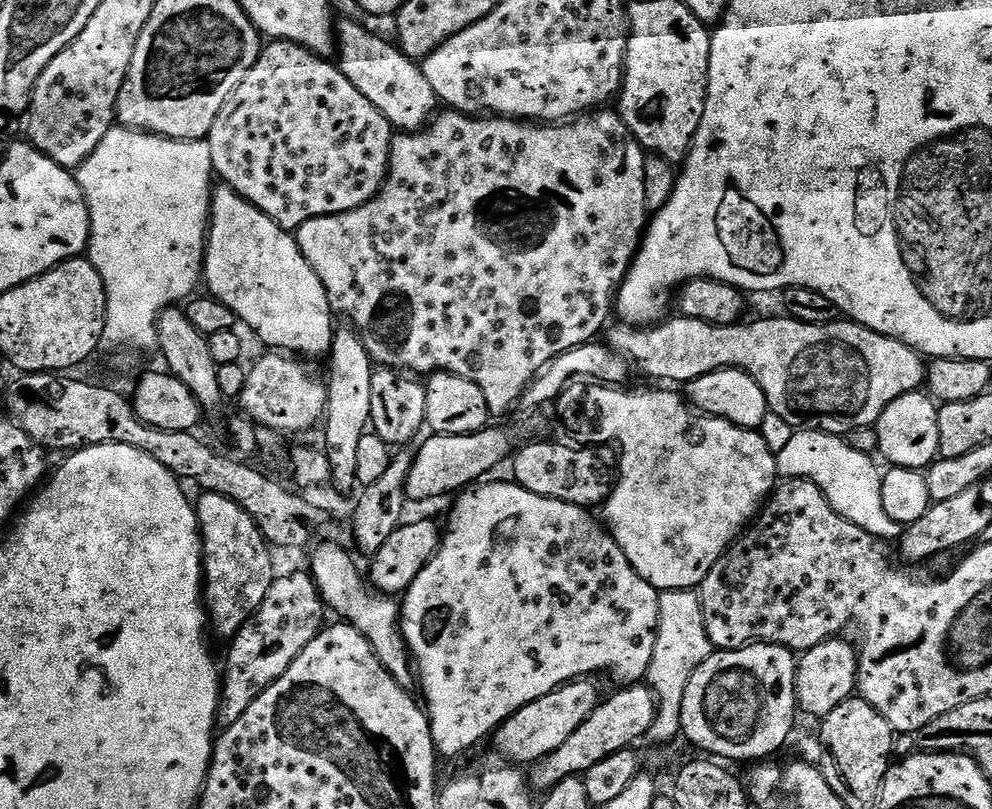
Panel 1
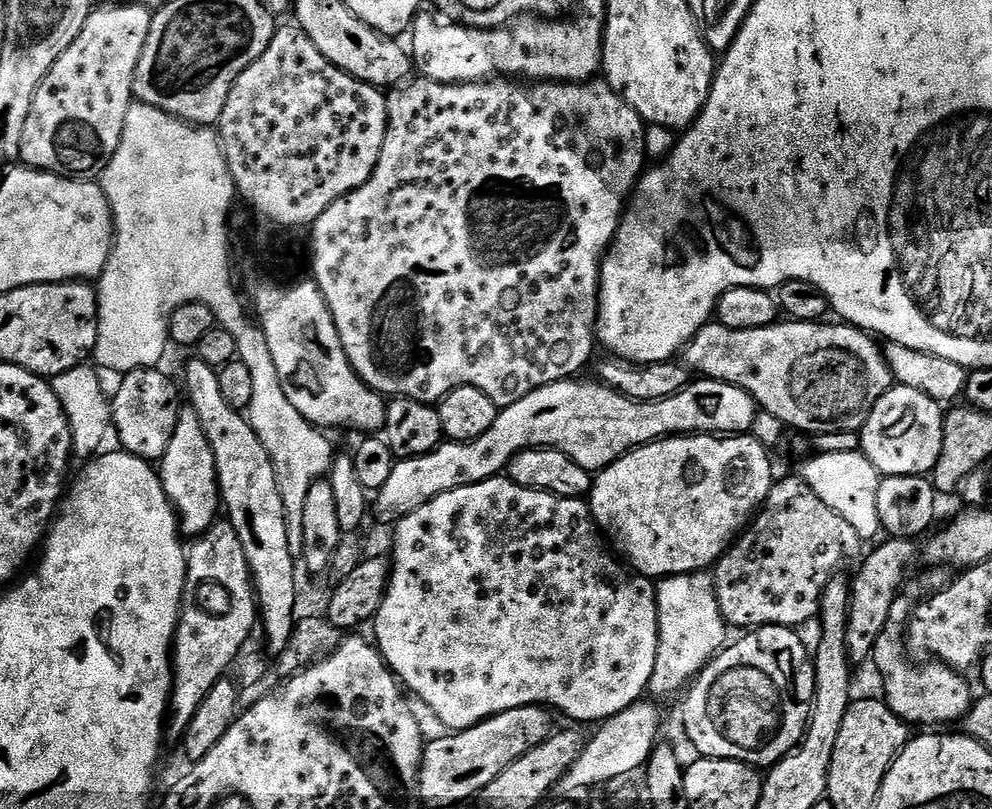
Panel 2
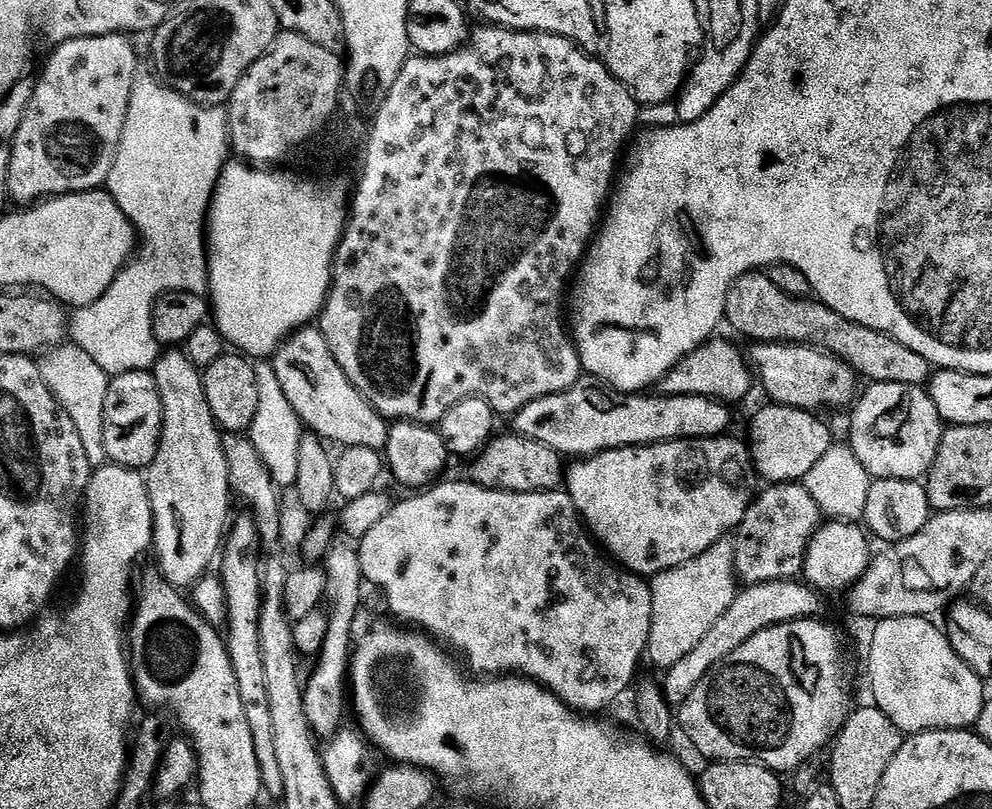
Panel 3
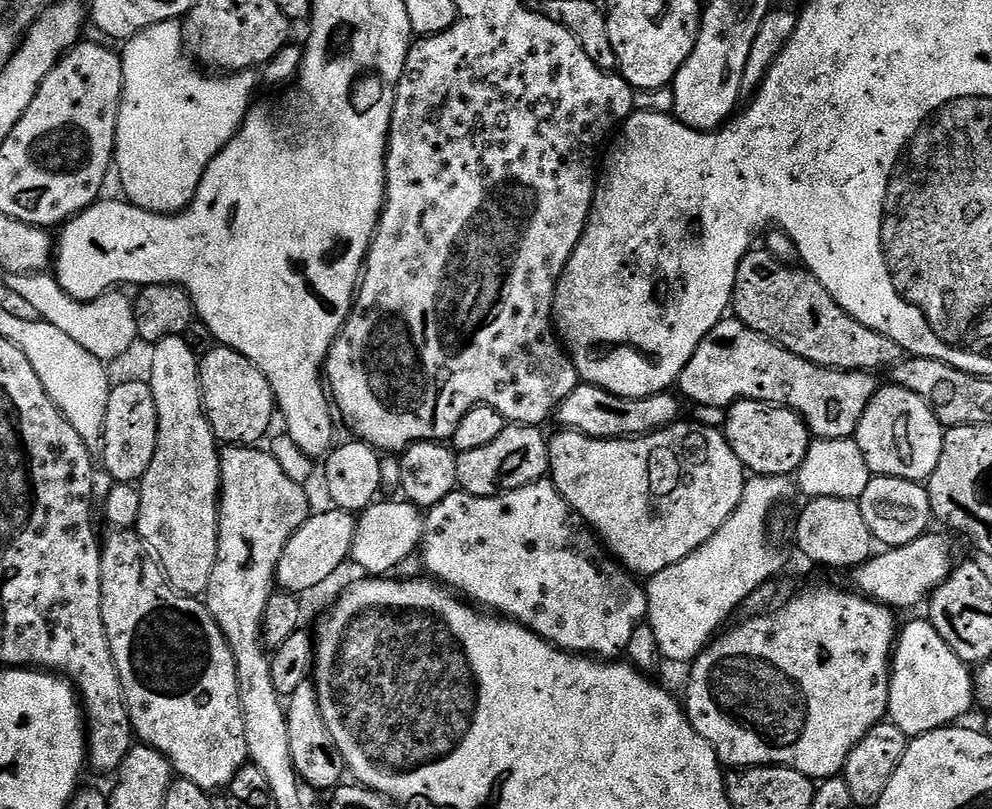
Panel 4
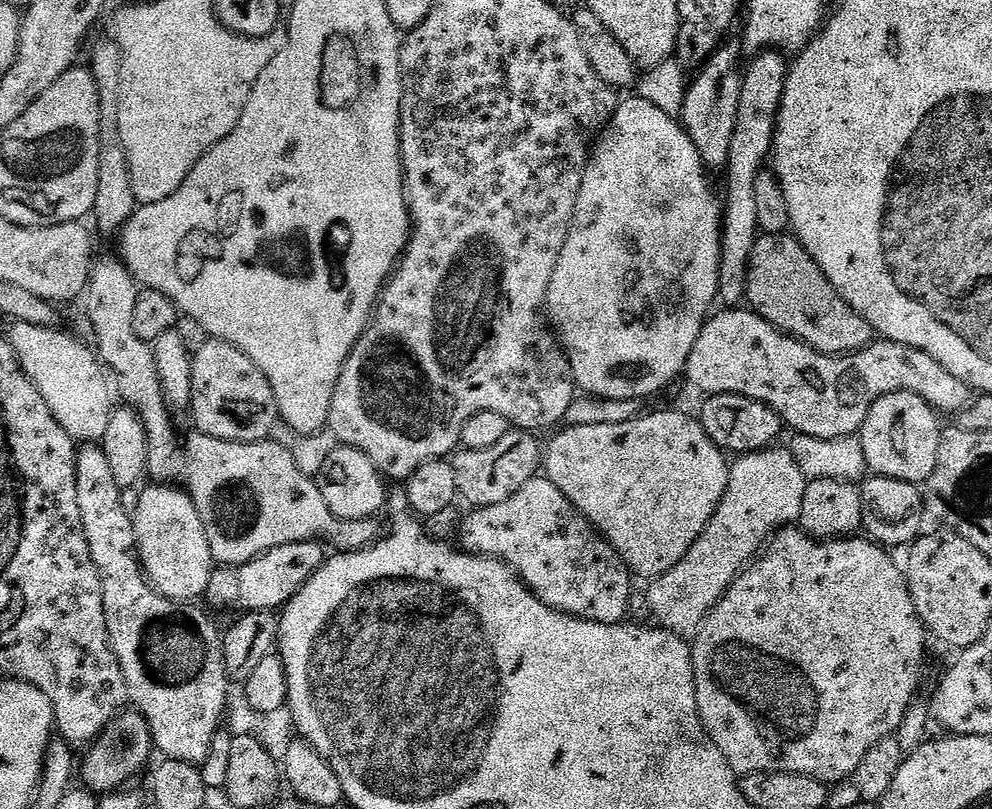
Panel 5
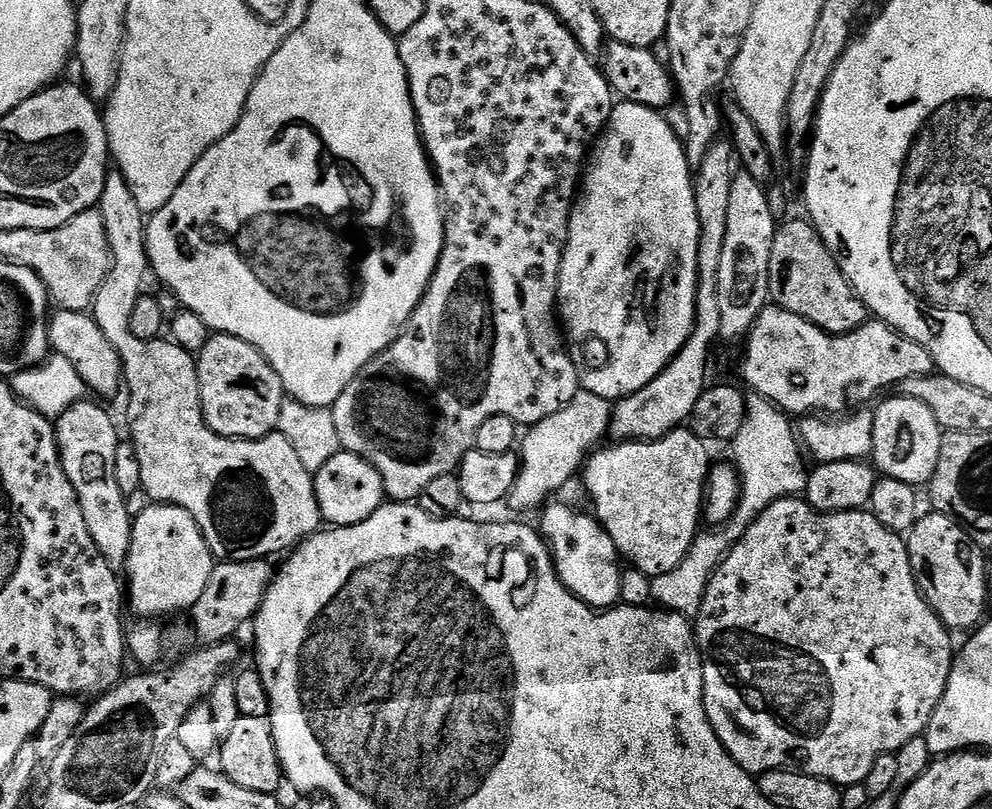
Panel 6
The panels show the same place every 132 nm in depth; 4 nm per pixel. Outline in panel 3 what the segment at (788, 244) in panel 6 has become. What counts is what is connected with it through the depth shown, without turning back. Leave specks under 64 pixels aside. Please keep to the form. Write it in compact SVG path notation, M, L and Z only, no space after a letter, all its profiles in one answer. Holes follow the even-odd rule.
M760 270L747 272L728 291L728 301L724 307L726 324L736 332L749 336L749 341L766 344L806 344L829 352L855 370L857 377L873 384L909 384L915 388L927 385L934 375L934 365L914 354L910 346L902 346L893 336L885 332L875 332L861 324L842 318L830 306L821 304L815 298L799 300L790 298L770 282L770 278Z

